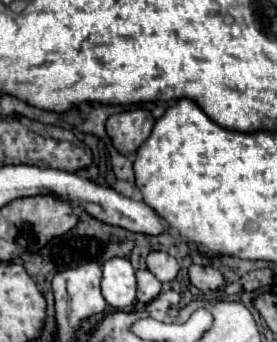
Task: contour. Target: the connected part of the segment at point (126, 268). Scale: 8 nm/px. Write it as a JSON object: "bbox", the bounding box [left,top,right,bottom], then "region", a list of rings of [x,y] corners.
{"bbox":[101,257,137,309],"region":[[[113,257],[103,263],[101,291],[111,307],[125,309],[137,301],[137,279],[129,259]]]}

